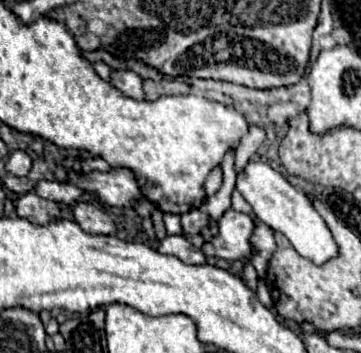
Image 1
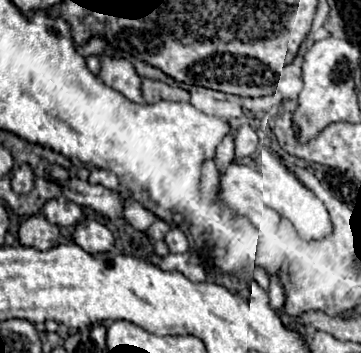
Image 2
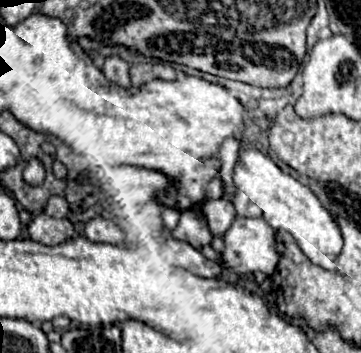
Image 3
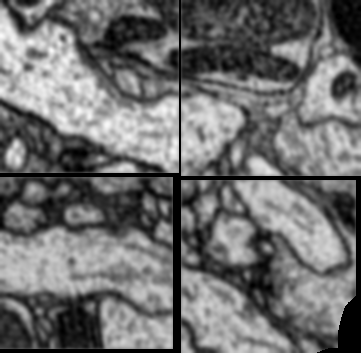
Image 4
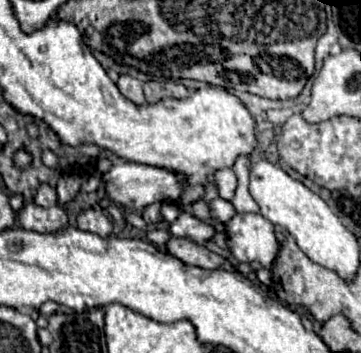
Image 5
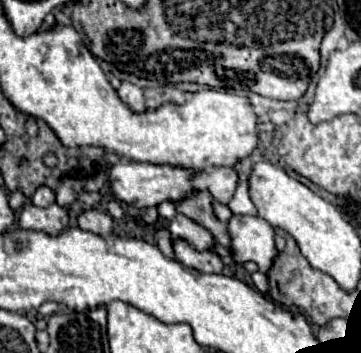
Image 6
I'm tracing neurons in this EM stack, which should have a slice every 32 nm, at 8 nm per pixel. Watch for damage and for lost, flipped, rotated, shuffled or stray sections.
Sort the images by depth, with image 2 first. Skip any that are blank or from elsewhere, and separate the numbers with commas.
2, 1, 4, 3, 5, 6

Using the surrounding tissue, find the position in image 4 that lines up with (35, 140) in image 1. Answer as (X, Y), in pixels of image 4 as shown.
(34, 125)

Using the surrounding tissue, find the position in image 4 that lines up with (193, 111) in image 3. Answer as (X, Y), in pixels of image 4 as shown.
(205, 121)

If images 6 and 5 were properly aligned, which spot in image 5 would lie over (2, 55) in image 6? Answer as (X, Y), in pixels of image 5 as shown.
(6, 55)

